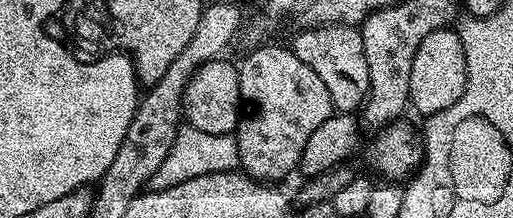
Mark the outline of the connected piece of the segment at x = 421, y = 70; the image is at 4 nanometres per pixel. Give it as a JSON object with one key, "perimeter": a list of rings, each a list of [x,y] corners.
{"perimeter":[[[454,28],[429,31],[429,35],[421,39],[417,55],[413,55],[407,86],[410,108],[423,113],[424,118],[445,111],[445,107],[453,107],[453,103],[457,103],[467,86],[467,60],[459,34]]]}

